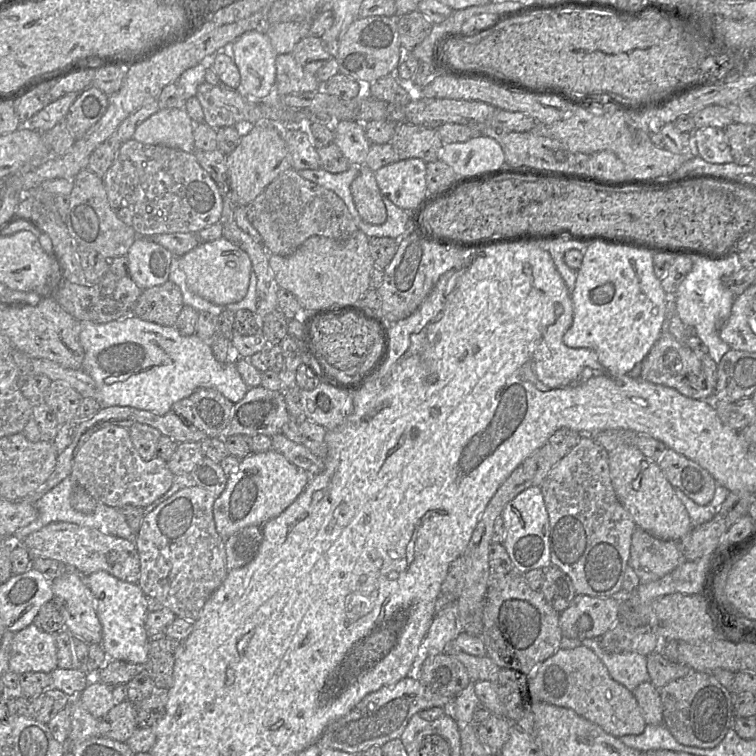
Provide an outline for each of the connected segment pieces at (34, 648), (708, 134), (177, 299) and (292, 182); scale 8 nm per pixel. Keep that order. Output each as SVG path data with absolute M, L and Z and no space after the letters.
M34 623L16 632L11 641L8 664L9 670L18 675L51 673L58 668L55 634L39 629Z
M705 127L697 129L694 136L697 140L699 156L706 162L713 164L734 162L723 128Z
M168 280L144 289L132 307L132 313L142 320L174 326L183 306L180 288Z
M294 169L281 173L244 208L249 222L262 237L262 245L269 254L288 256L311 236L346 240L359 230L338 195L302 178Z

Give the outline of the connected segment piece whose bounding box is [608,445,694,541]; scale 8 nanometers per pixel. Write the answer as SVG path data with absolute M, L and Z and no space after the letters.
M621 445L608 451L610 478L615 494L623 507L631 515L636 527L662 540L678 541L685 537L694 527L690 516L674 492L658 463L641 453L634 445Z

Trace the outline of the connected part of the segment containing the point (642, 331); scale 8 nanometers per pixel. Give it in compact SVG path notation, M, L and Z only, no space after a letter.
M600 241L587 245L571 292L573 322L563 335L566 346L593 350L600 364L615 374L626 374L642 362L661 336L670 310L670 296L654 273L653 254Z

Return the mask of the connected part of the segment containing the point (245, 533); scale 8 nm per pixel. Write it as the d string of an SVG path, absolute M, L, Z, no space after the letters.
M262 526L244 527L224 540L228 571L241 568L256 556L263 539Z

